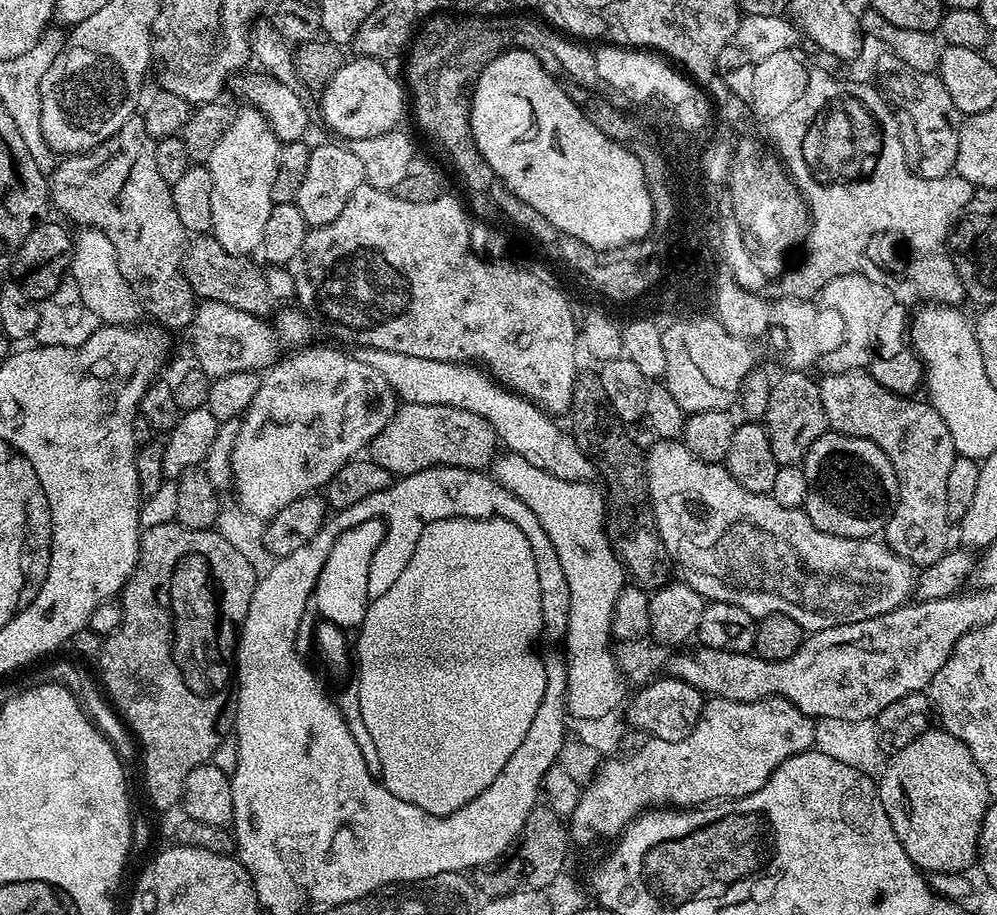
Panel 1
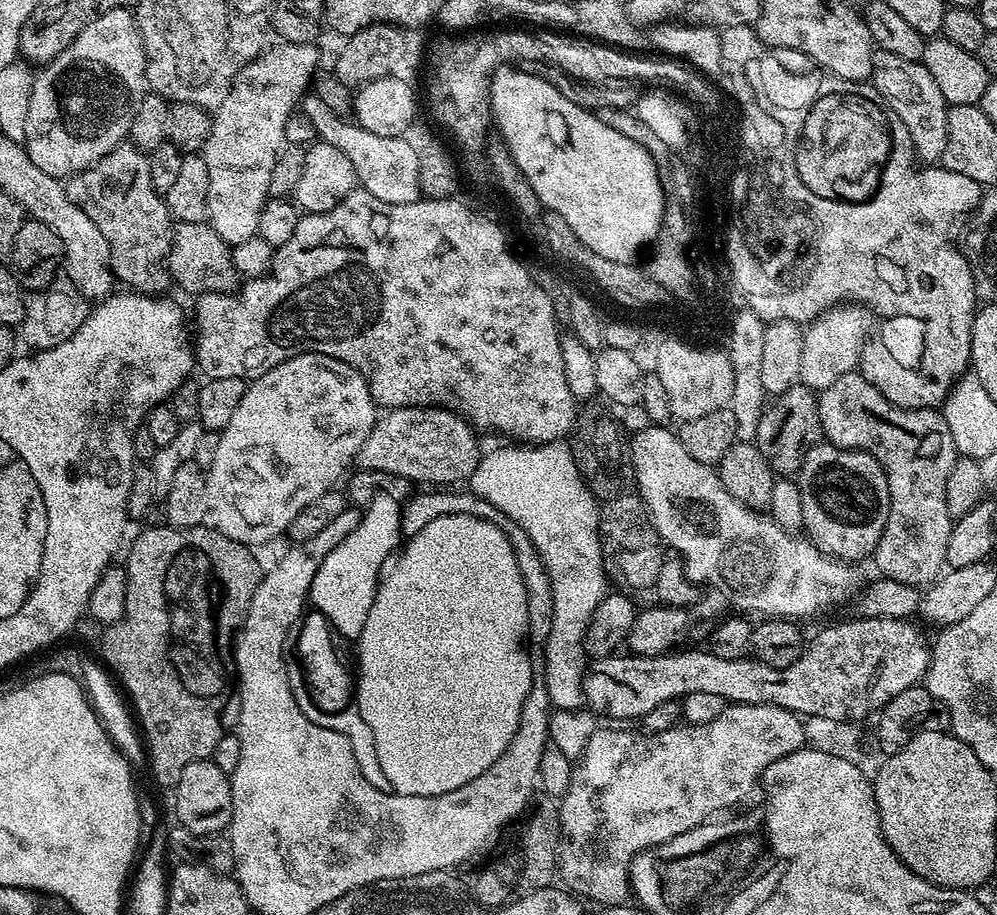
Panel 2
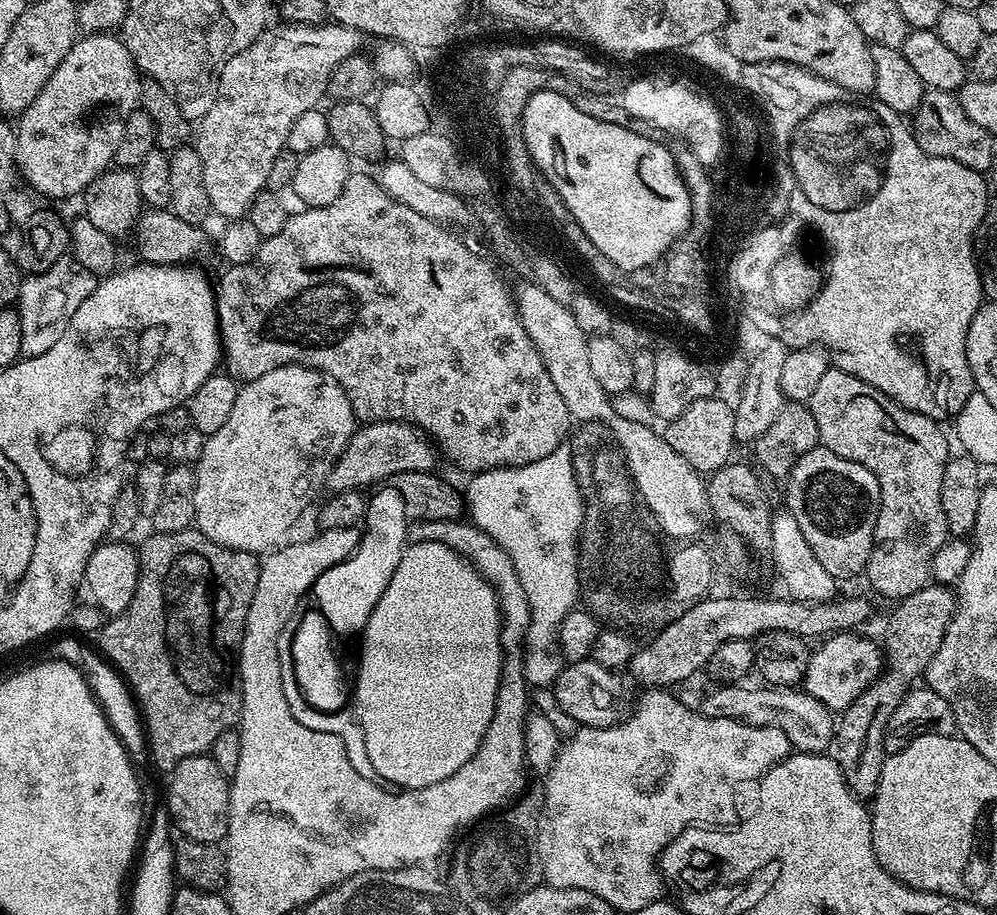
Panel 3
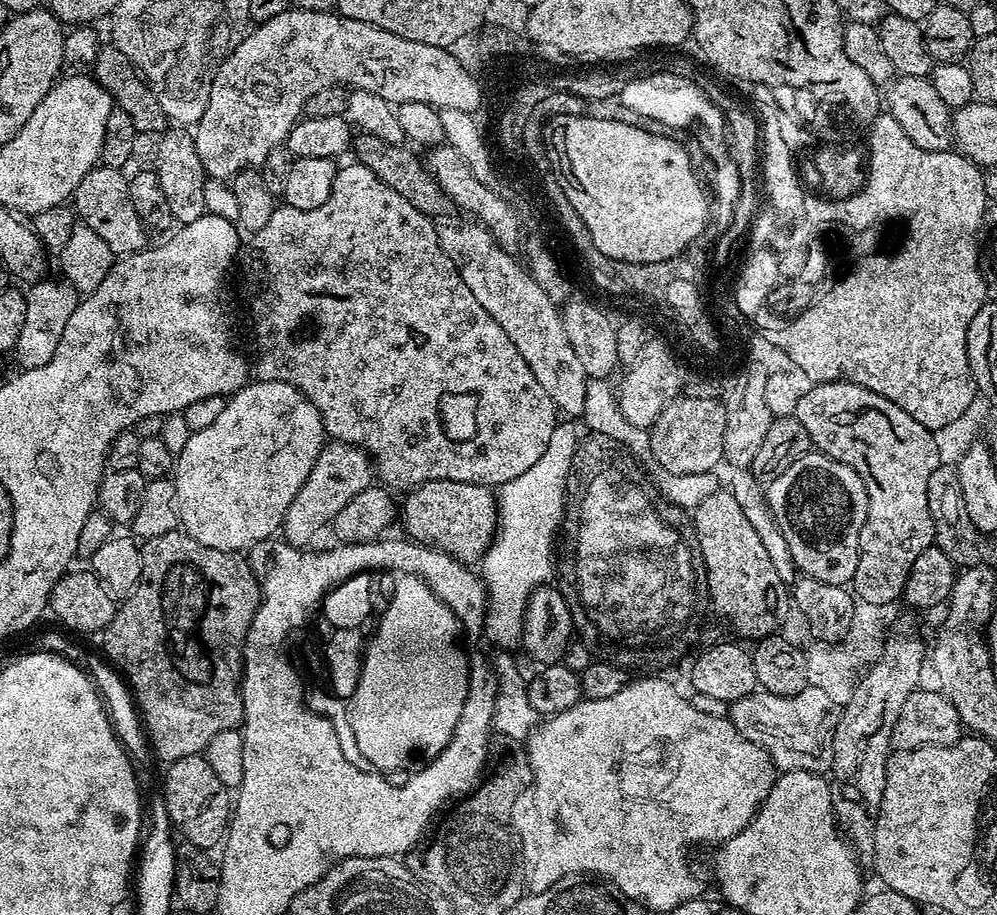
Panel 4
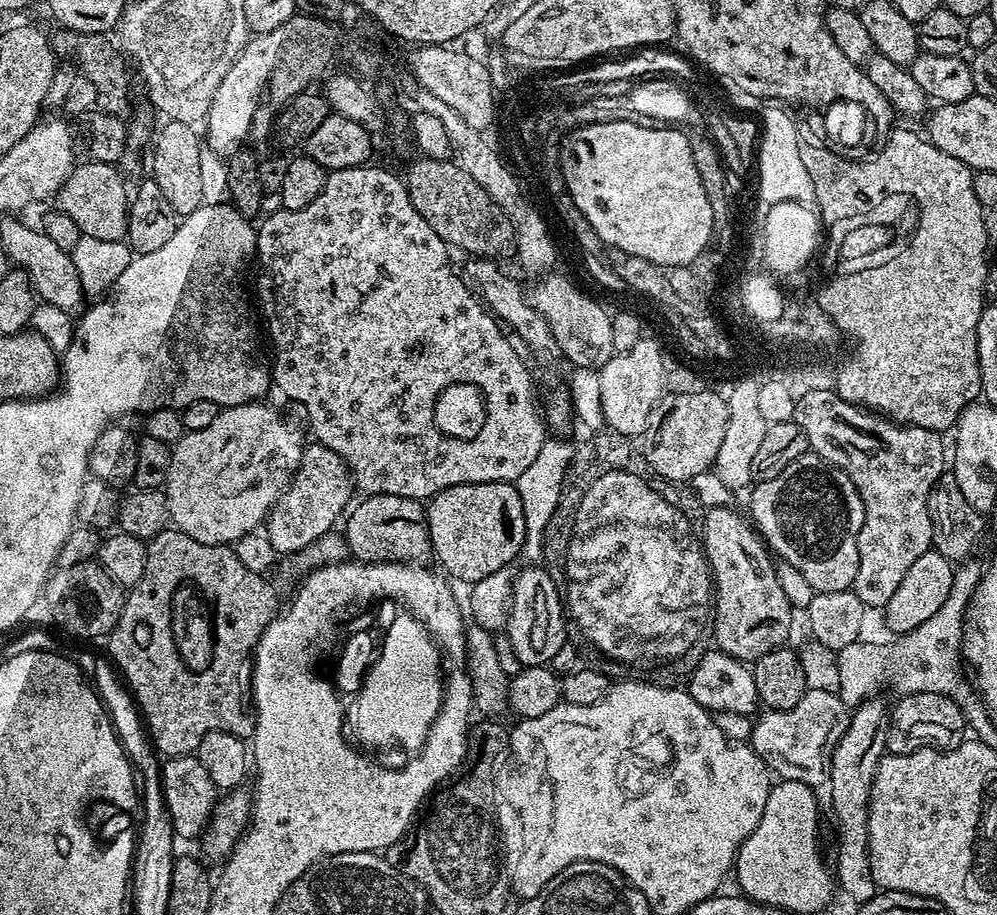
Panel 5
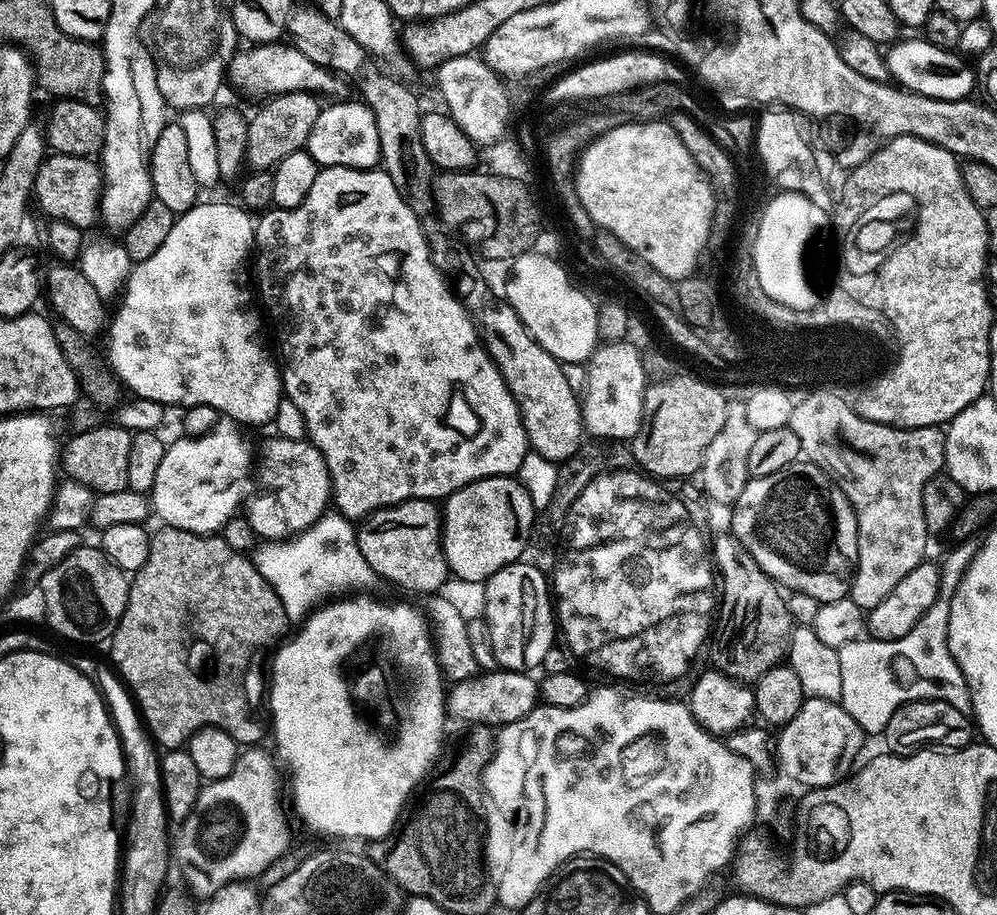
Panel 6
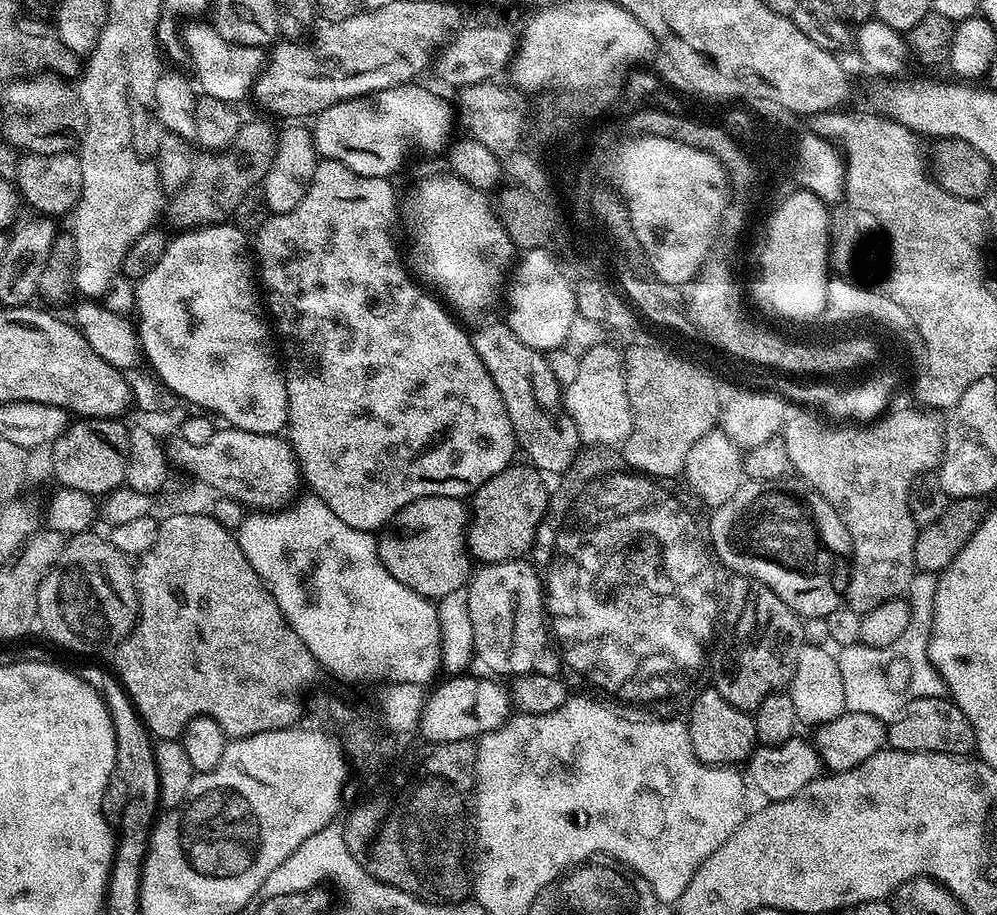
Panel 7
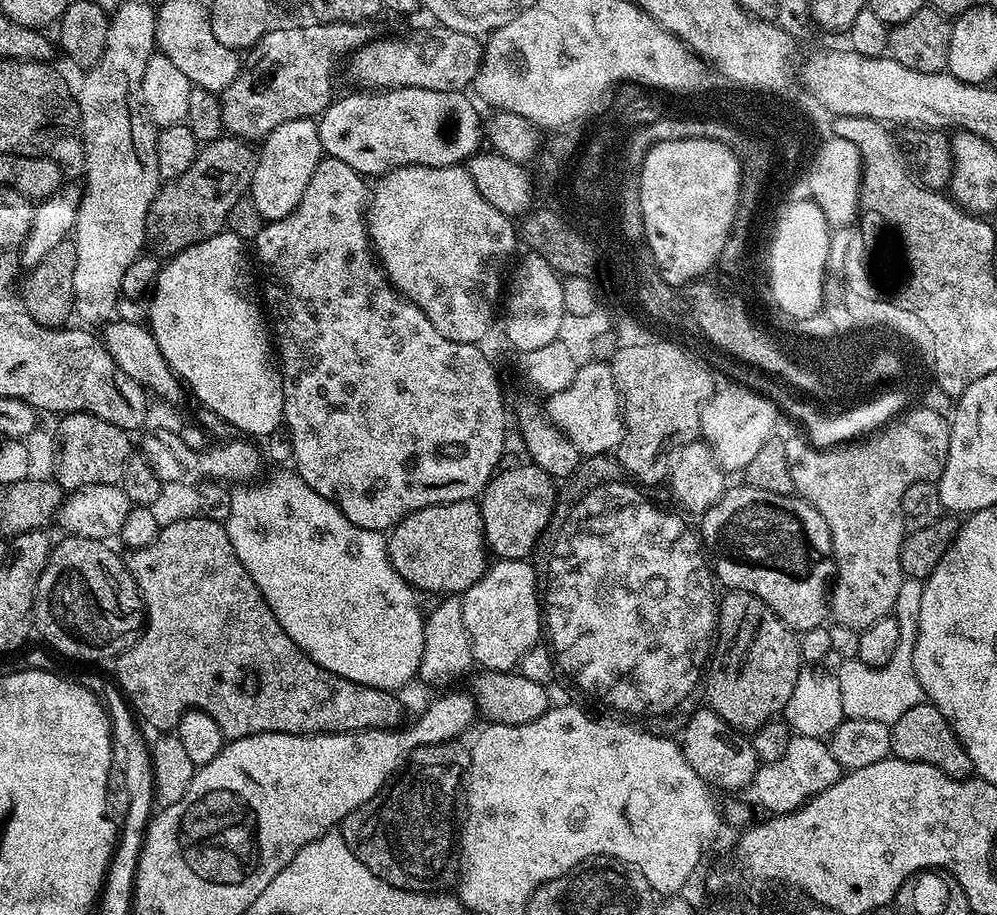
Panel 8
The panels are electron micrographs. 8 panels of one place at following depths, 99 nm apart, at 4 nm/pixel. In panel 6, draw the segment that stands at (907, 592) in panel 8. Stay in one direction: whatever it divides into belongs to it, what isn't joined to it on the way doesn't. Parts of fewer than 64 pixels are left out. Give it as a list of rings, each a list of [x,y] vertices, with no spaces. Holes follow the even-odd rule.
[[[965,537],[958,543],[960,544],[954,547],[949,552],[948,558],[939,565],[939,592],[934,604],[930,606],[930,610],[924,612],[911,631],[908,631],[902,638],[894,640],[874,640],[865,636],[858,642],[850,642],[850,646],[846,650],[846,662],[841,666],[842,692],[838,702],[846,710],[846,714],[850,714],[867,735],[881,735],[890,720],[890,714],[894,714],[894,711],[900,709],[904,704],[909,704],[910,701],[942,700],[956,710],[961,710],[968,715],[972,713],[972,692],[969,690],[965,676],[958,669],[958,664],[954,662],[953,656],[949,652],[948,632],[950,602],[954,590],[957,589],[958,582],[970,562],[976,557],[981,541],[977,537]]]

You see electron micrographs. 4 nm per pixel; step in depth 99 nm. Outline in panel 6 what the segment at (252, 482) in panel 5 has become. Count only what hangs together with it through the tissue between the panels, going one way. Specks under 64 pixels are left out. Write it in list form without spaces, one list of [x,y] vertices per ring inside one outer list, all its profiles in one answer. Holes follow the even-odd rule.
[[[221,422],[216,425],[216,429],[206,436],[193,436],[191,438],[179,438],[173,444],[169,443],[164,450],[164,457],[162,458],[162,466],[160,467],[160,473],[158,478],[154,478],[154,486],[152,487],[150,493],[150,512],[153,517],[157,516],[160,519],[159,523],[161,525],[167,526],[169,528],[177,528],[178,530],[186,530],[187,532],[193,532],[199,536],[207,536],[209,534],[216,534],[223,529],[224,525],[228,523],[231,516],[237,515],[238,509],[245,503],[246,491],[244,492],[244,487],[247,486],[248,480],[250,484],[250,468],[248,472],[248,466],[252,458],[248,454],[248,444],[246,441],[240,437],[241,429],[237,427],[235,423],[232,422]]]

